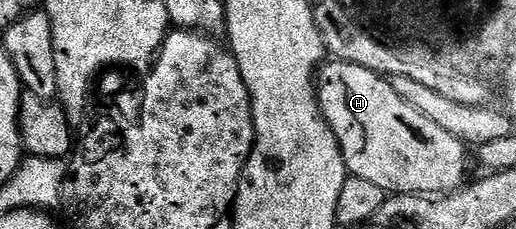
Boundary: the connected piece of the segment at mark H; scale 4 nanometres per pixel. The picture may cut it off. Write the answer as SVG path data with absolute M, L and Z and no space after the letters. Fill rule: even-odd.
M332 59L321 64L315 82L320 113L338 139L351 176L382 187L388 195L413 191L443 195L465 184L468 157L470 161L465 142L442 131L423 108L415 109L389 78L354 62Z

